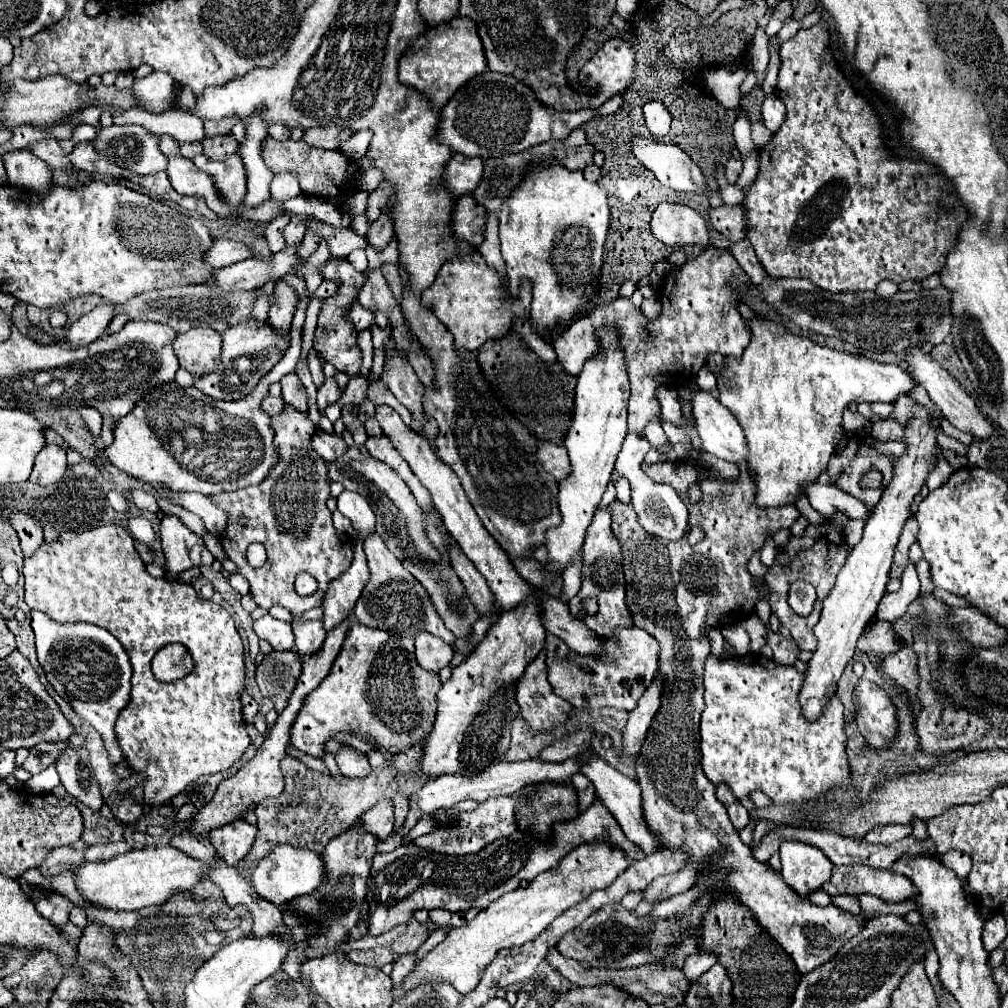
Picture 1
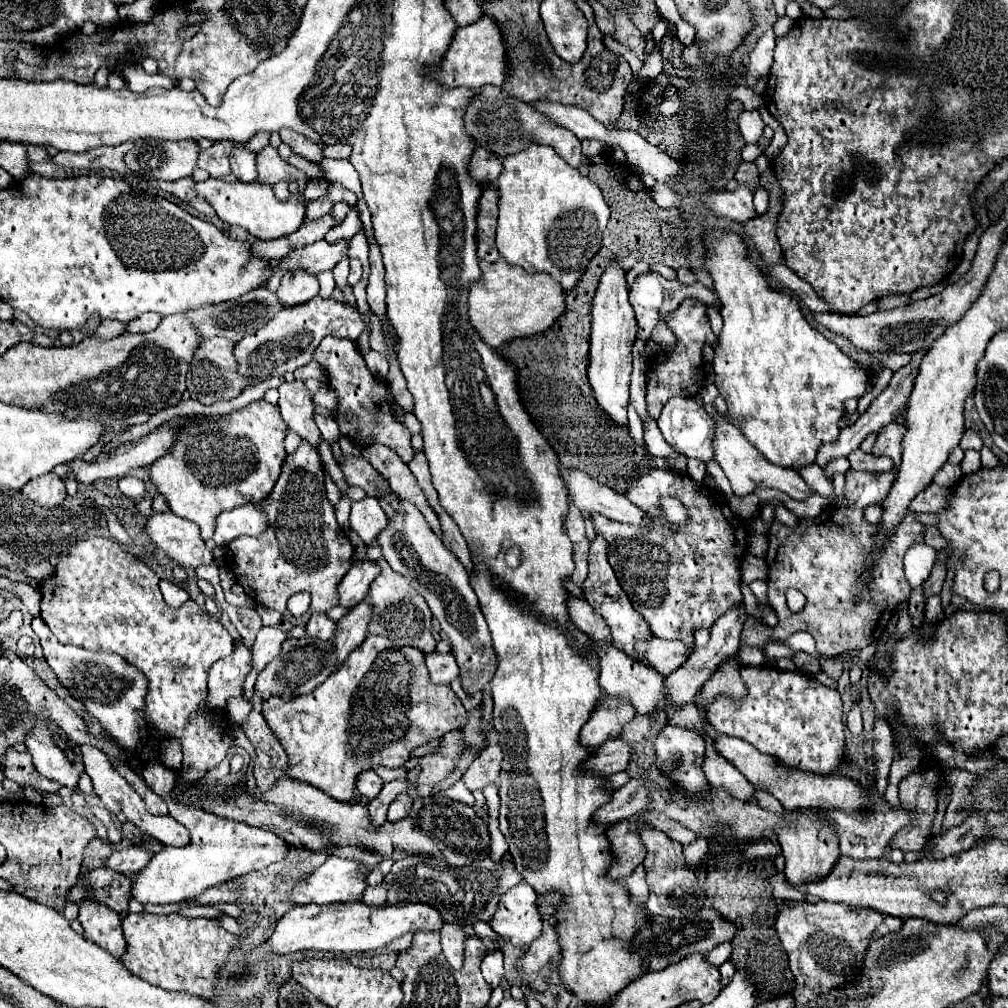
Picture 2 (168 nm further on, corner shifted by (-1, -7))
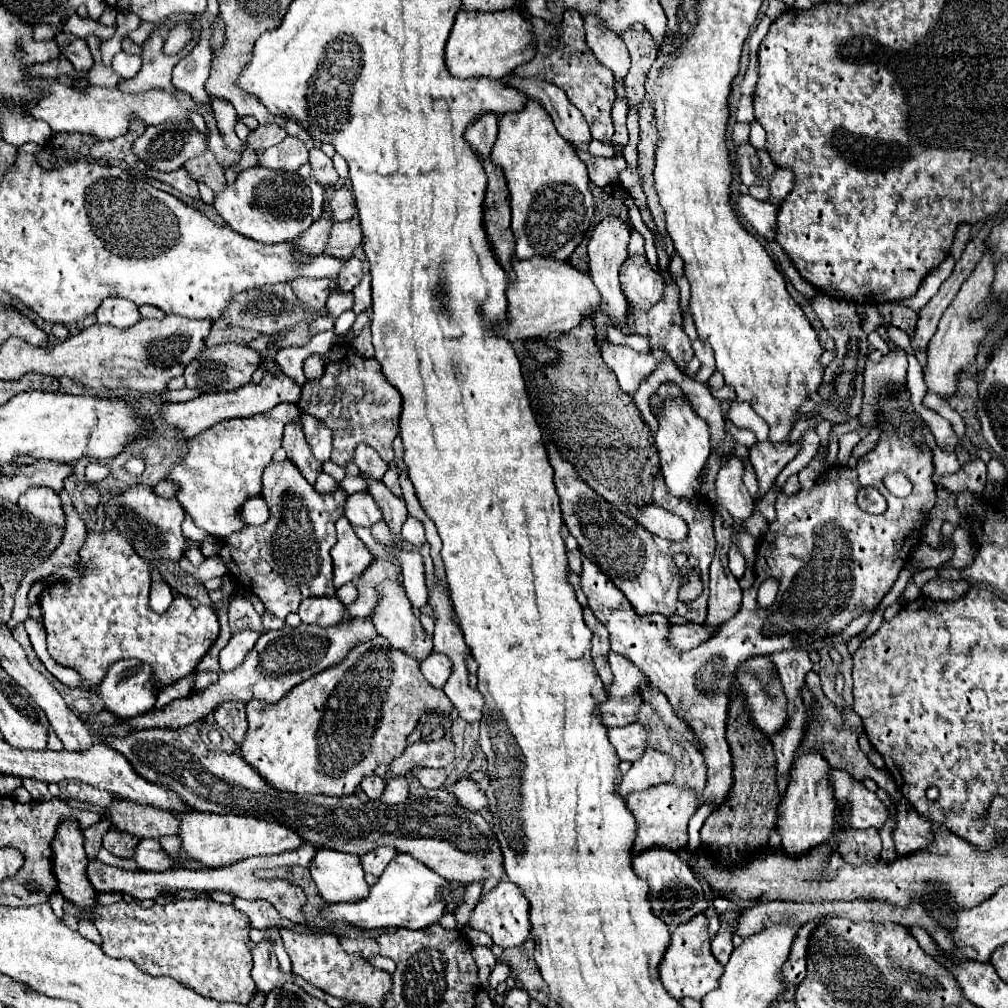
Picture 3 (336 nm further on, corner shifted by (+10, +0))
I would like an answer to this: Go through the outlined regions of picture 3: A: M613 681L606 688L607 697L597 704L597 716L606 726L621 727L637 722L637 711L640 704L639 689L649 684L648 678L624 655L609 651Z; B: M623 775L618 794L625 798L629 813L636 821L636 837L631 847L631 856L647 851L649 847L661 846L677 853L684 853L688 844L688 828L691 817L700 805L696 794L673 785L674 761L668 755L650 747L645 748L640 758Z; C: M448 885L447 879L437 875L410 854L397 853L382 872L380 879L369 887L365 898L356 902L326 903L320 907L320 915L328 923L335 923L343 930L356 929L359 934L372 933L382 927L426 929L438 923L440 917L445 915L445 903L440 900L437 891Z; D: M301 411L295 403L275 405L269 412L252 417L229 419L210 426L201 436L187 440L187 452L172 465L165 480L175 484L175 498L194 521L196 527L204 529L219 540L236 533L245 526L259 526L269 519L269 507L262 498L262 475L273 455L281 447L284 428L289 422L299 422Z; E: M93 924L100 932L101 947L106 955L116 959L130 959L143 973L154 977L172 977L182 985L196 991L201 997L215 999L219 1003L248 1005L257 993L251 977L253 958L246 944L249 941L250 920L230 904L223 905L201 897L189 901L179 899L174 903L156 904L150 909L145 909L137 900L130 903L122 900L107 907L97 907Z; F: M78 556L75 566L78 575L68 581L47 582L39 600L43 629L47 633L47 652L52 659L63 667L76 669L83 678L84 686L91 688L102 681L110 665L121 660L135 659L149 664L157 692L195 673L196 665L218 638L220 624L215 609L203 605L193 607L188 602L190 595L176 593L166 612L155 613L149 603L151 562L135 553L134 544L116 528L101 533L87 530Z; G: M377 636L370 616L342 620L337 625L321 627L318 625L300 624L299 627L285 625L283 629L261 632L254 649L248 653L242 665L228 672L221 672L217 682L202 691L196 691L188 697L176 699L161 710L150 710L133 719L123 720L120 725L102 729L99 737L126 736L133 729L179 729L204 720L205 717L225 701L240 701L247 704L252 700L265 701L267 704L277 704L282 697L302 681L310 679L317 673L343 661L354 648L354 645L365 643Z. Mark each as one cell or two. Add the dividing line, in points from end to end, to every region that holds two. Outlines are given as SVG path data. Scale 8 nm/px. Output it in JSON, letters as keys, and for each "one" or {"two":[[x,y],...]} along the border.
{"A":"one","B":{"two":[[671,783],[655,784],[641,791],[630,792],[624,797]]},"C":"one","D":{"two":[[260,496],[248,498],[237,510],[237,516],[245,525]]},"E":"one","F":"one","G":"one"}

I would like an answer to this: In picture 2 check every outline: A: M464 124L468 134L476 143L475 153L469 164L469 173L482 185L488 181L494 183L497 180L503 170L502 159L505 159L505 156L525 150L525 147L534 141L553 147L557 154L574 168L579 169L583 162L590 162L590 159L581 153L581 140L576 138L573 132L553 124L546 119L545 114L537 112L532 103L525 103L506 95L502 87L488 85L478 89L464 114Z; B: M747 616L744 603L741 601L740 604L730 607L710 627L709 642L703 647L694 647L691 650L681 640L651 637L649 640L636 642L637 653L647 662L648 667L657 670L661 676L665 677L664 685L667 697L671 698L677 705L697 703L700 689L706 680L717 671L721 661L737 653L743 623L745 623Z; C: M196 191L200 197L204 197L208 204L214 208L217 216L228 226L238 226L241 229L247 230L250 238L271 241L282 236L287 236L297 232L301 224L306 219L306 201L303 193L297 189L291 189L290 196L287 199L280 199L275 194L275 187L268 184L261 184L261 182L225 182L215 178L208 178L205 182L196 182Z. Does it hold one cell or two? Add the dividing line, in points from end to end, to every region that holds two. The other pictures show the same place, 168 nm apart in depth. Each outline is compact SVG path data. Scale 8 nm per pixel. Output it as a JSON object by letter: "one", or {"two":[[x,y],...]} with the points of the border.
{"A":{"two":[[476,147],[478,145],[487,147],[502,158]]},"B":{"two":[[691,650],[686,660],[665,677]]},"C":"one"}

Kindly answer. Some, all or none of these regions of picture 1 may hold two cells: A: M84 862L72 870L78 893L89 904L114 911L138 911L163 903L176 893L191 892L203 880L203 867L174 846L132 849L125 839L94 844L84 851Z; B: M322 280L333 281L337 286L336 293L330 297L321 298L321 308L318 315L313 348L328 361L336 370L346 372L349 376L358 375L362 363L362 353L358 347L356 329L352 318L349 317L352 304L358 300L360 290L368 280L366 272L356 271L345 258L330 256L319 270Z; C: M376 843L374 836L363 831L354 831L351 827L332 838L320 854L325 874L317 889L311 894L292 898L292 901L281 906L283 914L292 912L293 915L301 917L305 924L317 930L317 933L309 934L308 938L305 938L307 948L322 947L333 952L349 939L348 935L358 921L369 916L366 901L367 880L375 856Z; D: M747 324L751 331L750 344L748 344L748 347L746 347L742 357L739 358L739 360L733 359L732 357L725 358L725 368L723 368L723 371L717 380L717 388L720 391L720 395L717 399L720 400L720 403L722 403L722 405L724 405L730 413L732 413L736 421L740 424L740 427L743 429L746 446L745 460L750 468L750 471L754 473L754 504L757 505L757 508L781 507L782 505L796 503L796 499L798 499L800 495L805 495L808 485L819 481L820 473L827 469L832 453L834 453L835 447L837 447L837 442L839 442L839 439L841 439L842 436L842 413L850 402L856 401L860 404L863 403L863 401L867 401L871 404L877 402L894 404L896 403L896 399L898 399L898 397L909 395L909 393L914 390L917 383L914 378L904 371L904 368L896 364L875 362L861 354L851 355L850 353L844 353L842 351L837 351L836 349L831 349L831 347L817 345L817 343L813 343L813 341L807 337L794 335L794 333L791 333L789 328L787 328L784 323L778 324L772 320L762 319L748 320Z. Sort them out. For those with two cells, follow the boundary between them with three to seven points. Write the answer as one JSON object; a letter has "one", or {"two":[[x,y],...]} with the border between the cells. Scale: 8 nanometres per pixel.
{"A":{"two":[[131,850],[115,854],[107,860],[84,860]]},"B":"one","C":"one","D":"one"}

